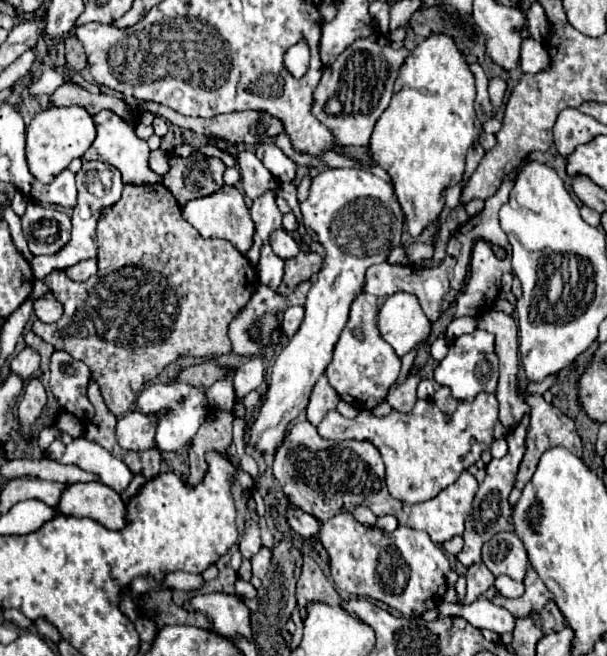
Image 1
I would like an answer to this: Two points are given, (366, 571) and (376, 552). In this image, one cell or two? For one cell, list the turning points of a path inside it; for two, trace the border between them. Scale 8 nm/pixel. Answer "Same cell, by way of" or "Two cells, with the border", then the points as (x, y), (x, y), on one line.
Same cell, by way of (368, 561)

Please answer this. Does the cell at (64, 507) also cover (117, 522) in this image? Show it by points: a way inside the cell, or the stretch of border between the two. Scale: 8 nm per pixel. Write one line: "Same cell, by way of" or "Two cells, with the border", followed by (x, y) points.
Same cell, by way of (91, 506)

